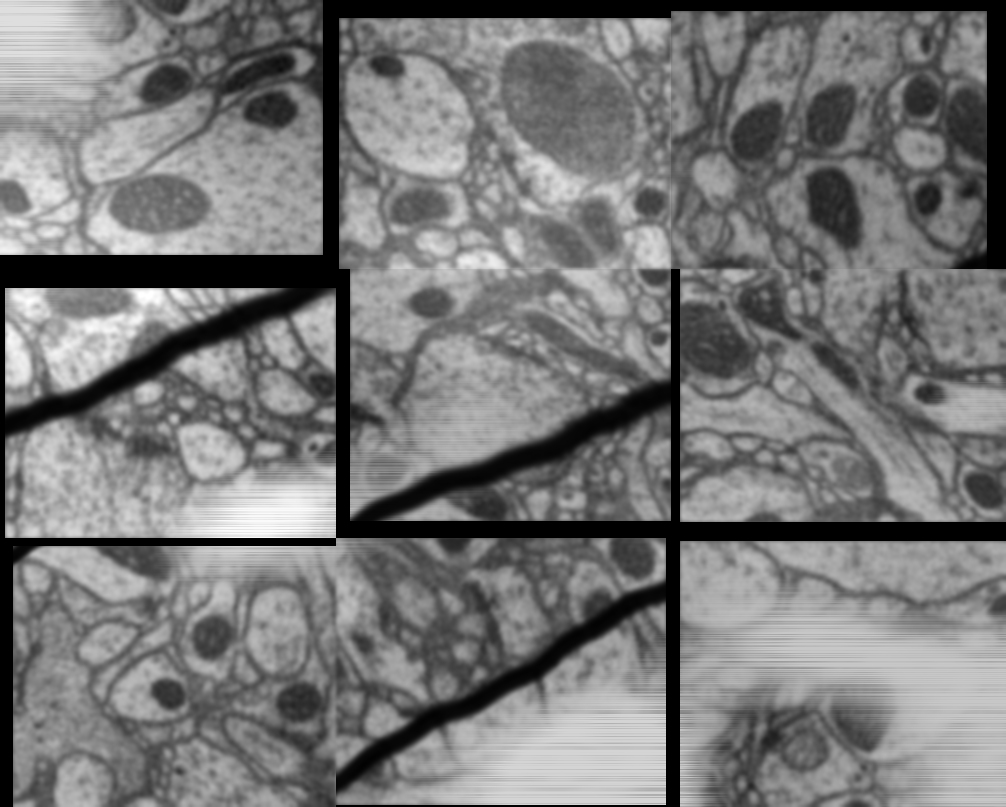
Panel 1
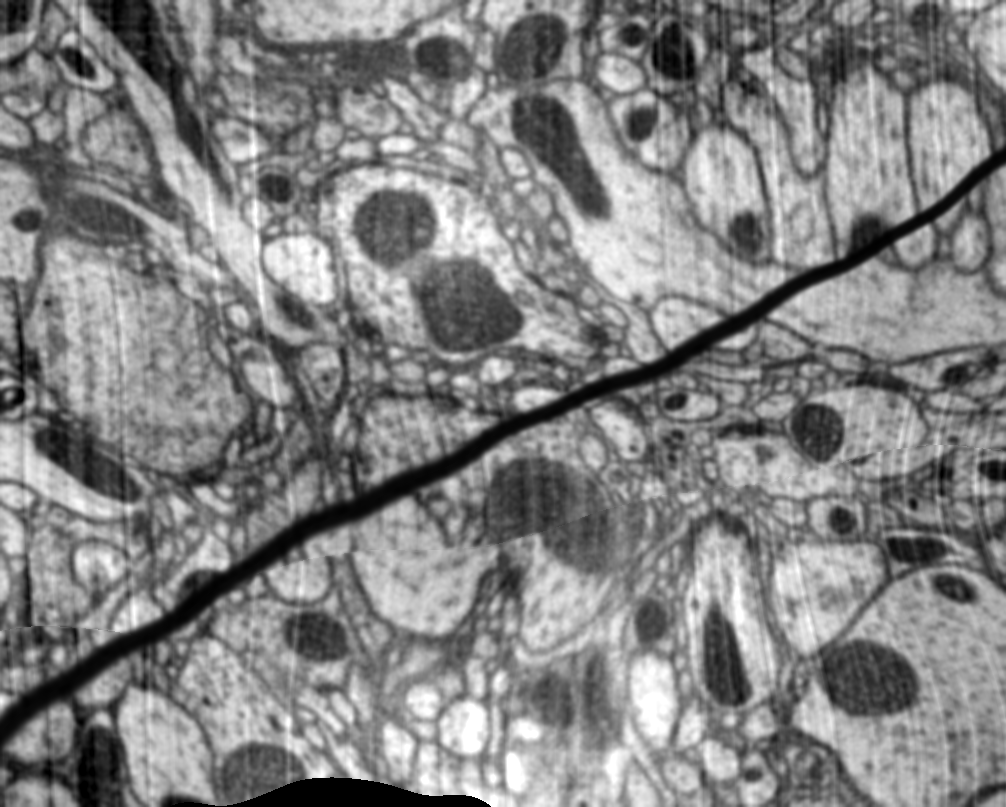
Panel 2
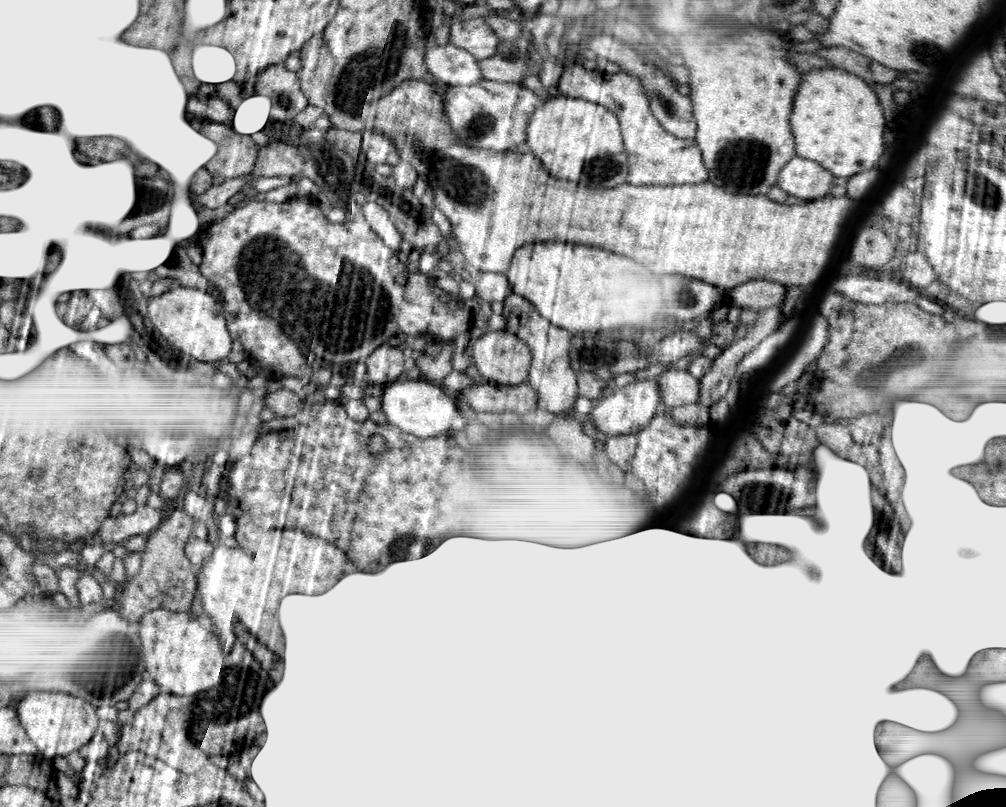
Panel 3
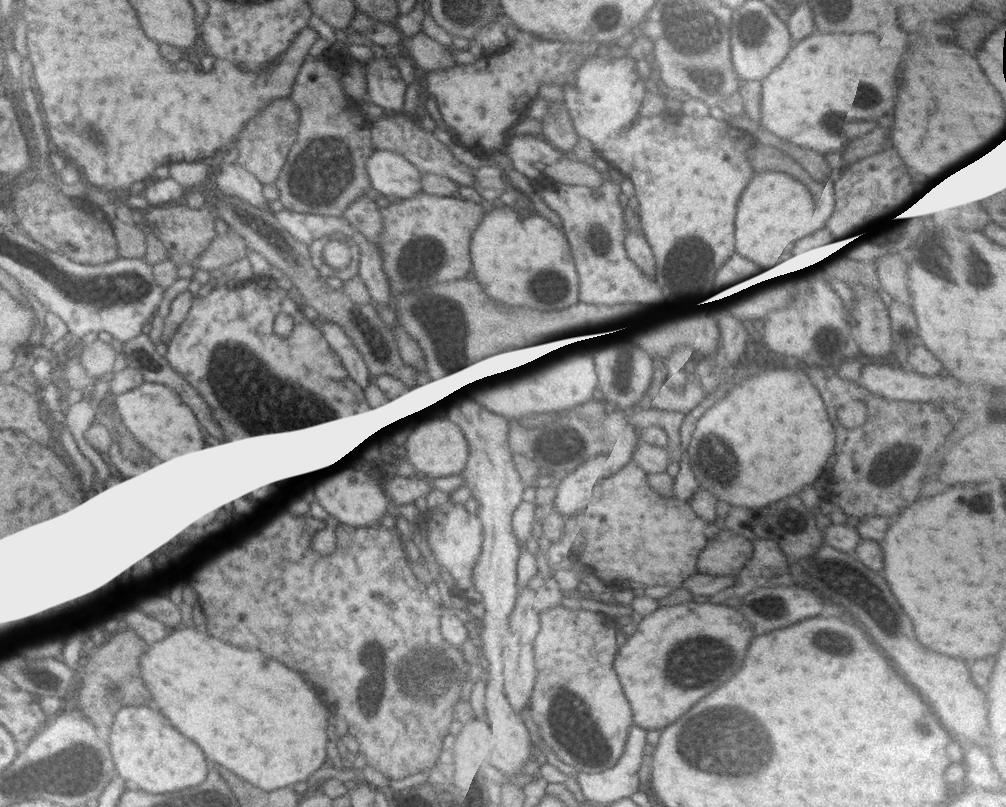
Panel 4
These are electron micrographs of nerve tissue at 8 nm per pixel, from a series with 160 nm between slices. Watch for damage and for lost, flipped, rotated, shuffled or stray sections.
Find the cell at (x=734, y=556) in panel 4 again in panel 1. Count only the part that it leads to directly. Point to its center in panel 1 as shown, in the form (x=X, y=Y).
(x=148, y=87)

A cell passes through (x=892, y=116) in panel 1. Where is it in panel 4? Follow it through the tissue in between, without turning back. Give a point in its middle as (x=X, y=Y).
(x=425, y=151)

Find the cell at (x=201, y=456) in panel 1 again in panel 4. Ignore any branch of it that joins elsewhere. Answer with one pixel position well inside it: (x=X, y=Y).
(x=353, y=498)

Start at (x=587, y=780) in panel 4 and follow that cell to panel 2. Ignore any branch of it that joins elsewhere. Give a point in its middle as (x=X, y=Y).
(x=759, y=725)

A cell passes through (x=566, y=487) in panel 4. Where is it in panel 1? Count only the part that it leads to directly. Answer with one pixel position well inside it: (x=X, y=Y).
(x=130, y=341)

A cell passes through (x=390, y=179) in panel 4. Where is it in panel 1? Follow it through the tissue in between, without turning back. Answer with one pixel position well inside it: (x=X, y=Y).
(x=918, y=150)

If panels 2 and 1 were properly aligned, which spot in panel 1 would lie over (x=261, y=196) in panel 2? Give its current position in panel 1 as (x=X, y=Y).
(x=985, y=514)

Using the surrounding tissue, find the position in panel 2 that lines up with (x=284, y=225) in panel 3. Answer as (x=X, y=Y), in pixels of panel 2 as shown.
(x=418, y=190)

